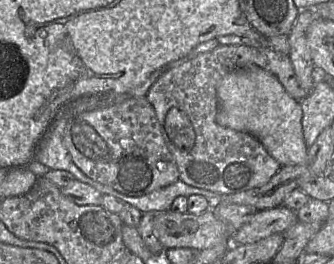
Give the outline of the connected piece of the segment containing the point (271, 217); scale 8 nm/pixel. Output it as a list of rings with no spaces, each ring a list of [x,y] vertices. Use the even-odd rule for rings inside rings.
[[[285,205],[253,213],[232,237],[232,245],[255,243],[275,233],[284,233],[297,220],[296,212]]]

